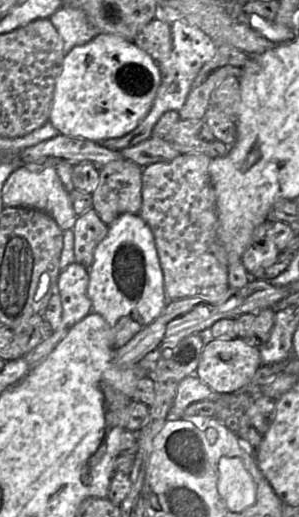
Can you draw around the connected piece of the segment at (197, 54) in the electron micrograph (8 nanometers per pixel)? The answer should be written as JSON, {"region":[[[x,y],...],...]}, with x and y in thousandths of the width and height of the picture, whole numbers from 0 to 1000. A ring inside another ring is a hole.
{"region":[[[592,39],[569,46],[575,66],[575,97],[565,108],[528,122],[538,143],[538,161],[512,203],[465,242],[425,261],[344,273],[341,282],[401,292],[445,284],[508,265],[508,253],[535,226],[559,215],[599,215],[622,197],[639,164],[669,133],[719,106],[726,89],[716,79],[672,56],[639,50],[615,41]]]}

